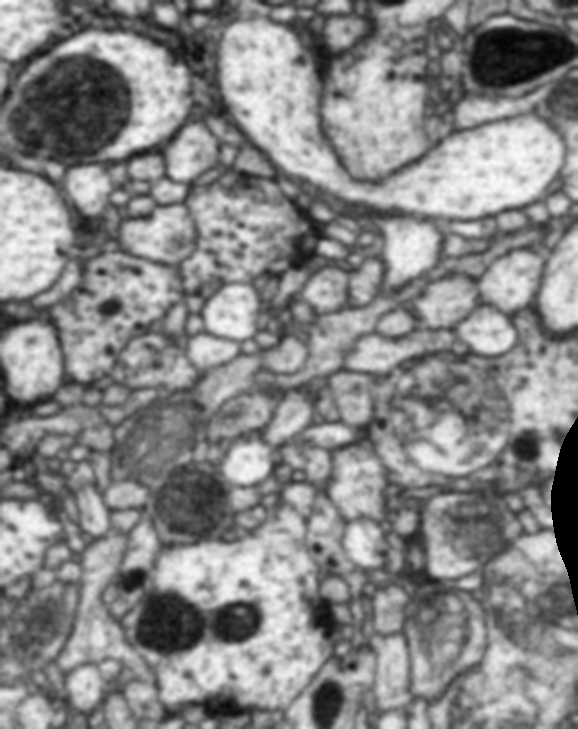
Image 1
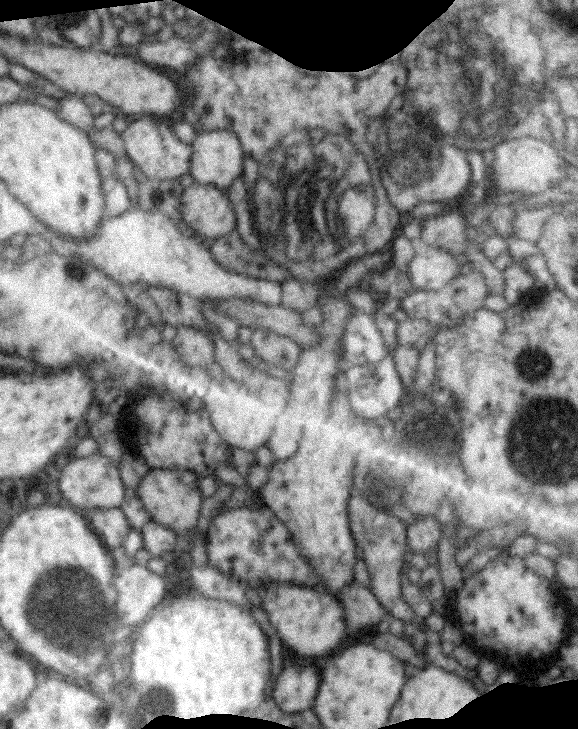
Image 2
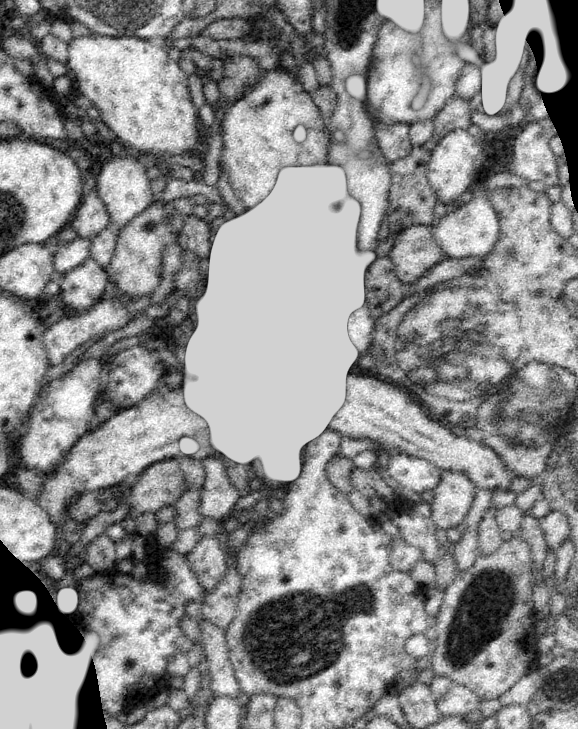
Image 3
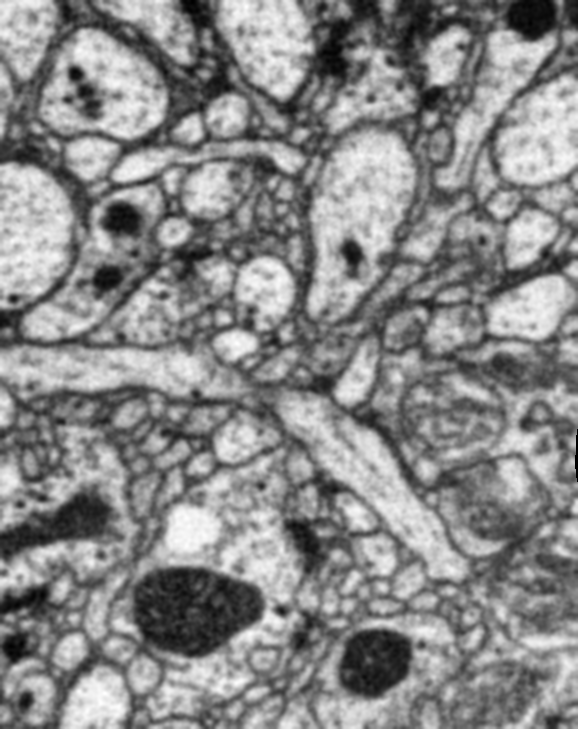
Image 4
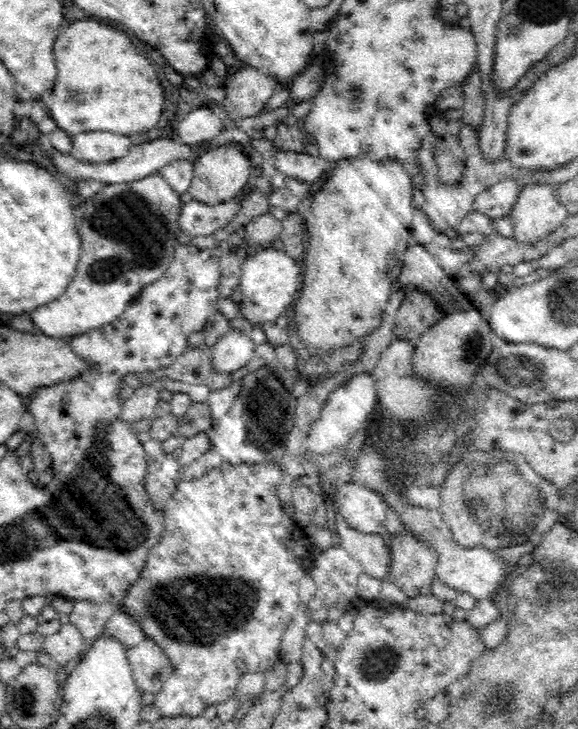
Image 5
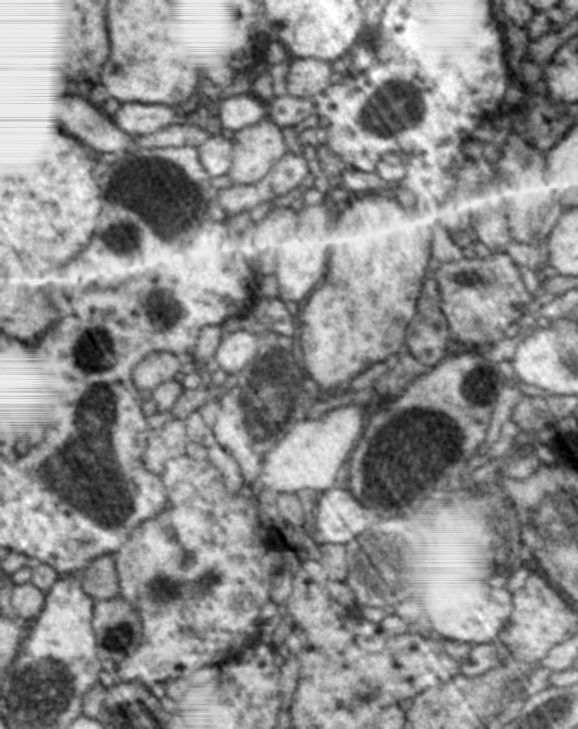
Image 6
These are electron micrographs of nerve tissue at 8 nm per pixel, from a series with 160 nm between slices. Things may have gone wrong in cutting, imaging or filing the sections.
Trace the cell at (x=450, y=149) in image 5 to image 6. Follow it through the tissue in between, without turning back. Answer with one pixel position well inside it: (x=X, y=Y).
(x=492, y=229)

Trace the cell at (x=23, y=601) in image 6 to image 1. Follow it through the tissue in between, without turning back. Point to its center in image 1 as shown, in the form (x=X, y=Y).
(x=86, y=687)

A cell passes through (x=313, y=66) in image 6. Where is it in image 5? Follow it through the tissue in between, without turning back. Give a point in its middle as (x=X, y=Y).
(x=248, y=92)

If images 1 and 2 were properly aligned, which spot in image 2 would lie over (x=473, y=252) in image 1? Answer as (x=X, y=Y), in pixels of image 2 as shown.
(x=147, y=194)

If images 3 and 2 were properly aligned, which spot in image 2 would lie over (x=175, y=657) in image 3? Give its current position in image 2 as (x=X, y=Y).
(x=540, y=564)

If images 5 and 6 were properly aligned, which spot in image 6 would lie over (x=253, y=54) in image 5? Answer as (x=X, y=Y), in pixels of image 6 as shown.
(x=298, y=53)

